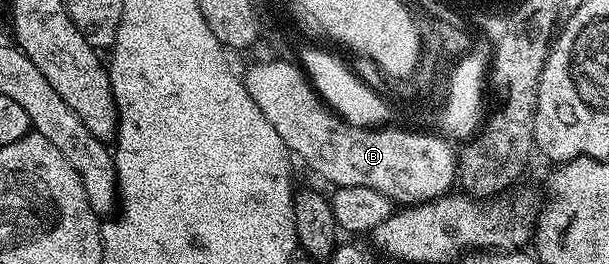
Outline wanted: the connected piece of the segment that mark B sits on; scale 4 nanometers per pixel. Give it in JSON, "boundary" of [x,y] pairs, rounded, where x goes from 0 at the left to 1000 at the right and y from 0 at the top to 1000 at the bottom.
{"boundary":[[[450,223],[432,227],[429,235],[412,239],[412,258],[406,265],[404,288],[401,273],[401,314],[407,356],[414,371],[414,386],[420,386],[420,402],[427,402],[427,417],[433,432],[433,447],[440,447],[440,462],[447,462],[447,492],[453,492],[453,508],[460,508],[460,523],[466,538],[466,553],[484,595],[489,591],[517,652],[522,667],[530,667],[532,678],[542,693],[542,705],[553,705],[557,712],[570,712],[571,705],[604,705],[624,720],[632,742],[639,742],[642,761],[655,765],[658,777],[672,780],[675,773],[696,773],[704,758],[721,758],[722,746],[734,739],[741,723],[739,712],[747,708],[749,670],[752,663],[752,598],[749,587],[749,561],[744,542],[732,515],[726,508],[714,508],[716,515],[704,515],[700,500],[665,500],[660,485],[647,485],[649,477],[622,477],[622,481],[588,481],[563,455],[555,428],[544,417],[535,383],[532,383],[516,337],[511,318],[509,292],[498,269],[488,239],[478,235],[475,223]]]}

